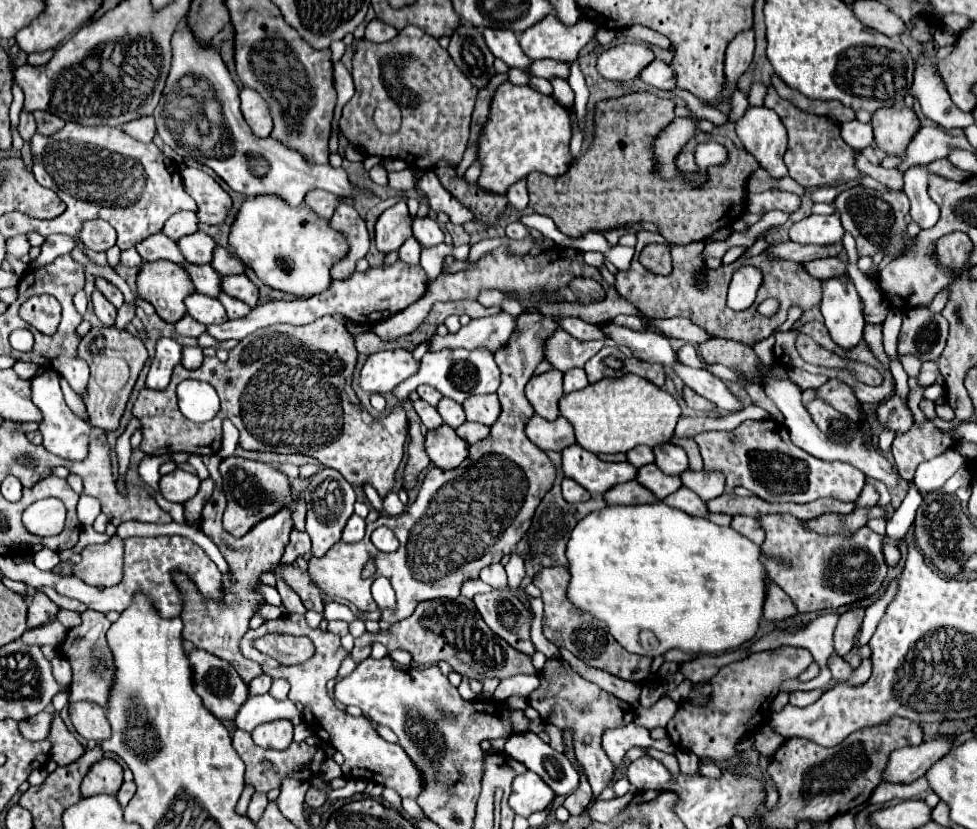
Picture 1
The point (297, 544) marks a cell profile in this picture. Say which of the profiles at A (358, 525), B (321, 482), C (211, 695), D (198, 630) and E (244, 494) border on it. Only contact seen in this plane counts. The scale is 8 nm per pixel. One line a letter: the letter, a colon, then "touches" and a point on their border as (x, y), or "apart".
A: apart
B: touches (310, 541)
C: apart
D: touches (285, 546)
E: touches (299, 530)

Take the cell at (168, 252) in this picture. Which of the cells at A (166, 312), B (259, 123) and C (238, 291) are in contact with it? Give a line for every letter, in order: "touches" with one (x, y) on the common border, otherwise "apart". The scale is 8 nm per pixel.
A: touches (164, 260)
B: apart
C: apart

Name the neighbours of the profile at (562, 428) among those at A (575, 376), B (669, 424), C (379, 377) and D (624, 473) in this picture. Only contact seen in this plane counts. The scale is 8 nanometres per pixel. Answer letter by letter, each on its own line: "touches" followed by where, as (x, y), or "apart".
A: apart
B: touches (572, 426)
C: apart
D: touches (569, 446)

